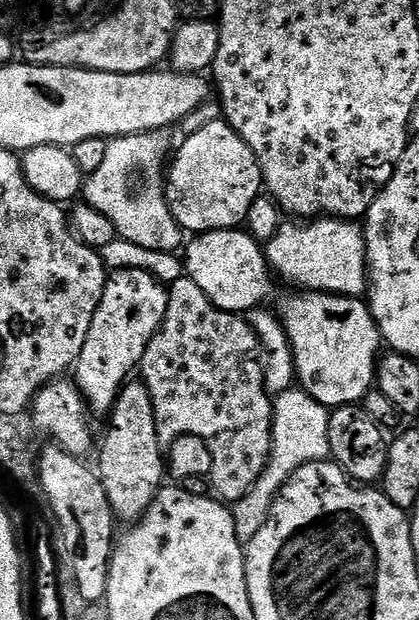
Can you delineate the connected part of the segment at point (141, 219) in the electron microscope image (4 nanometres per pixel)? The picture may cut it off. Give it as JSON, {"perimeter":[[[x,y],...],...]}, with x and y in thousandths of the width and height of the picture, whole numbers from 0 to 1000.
{"perimeter":[[[375,208],[368,215],[267,223],[236,276],[210,281],[198,300],[200,329],[255,347],[255,353],[265,353],[265,360],[279,368],[286,387],[332,392],[332,398],[391,408],[434,400],[437,374],[418,339],[394,319],[399,261],[418,234],[403,218],[396,210]]]}

